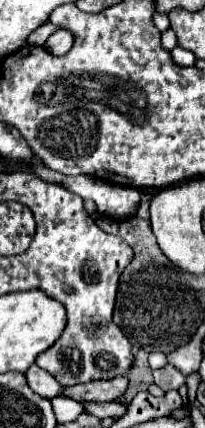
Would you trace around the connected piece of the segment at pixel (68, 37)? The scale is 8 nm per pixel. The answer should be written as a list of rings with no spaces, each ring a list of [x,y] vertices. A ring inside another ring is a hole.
[[[59,29],[57,33],[53,33],[53,35],[47,39],[45,47],[47,47],[53,55],[65,55],[65,53],[73,47],[73,41],[75,41],[75,37],[73,37],[71,31]]]

